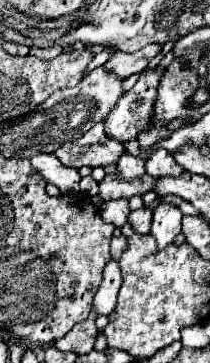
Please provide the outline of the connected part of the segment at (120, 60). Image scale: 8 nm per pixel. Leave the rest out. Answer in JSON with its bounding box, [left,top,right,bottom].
[105,44,161,78]

